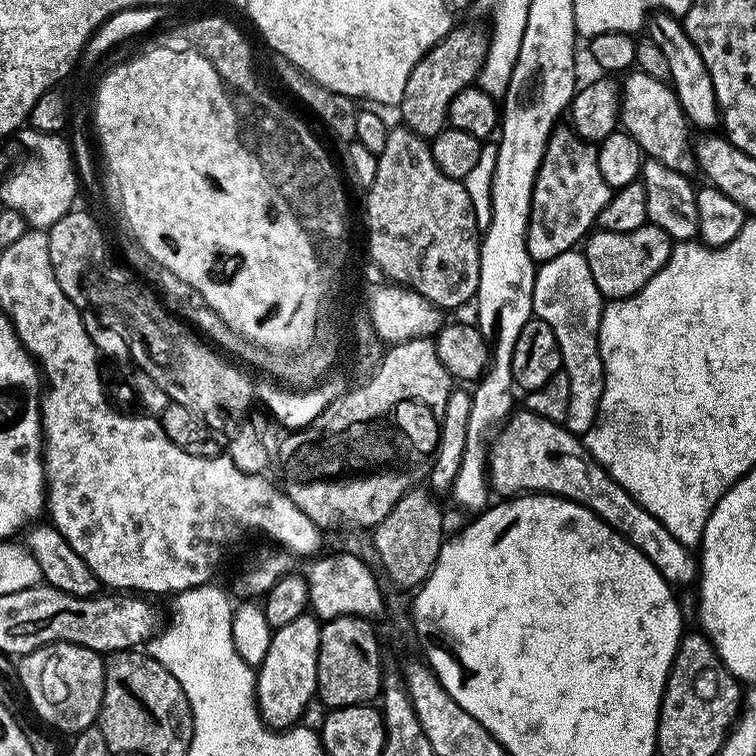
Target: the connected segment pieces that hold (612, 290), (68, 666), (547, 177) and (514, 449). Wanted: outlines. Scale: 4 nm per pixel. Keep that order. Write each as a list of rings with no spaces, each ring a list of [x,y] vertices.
[[[649,222],[638,226],[638,230],[597,229],[587,237],[584,253],[601,296],[608,300],[625,300],[627,296],[642,290],[642,286],[646,286],[646,282],[650,282],[650,278],[654,278],[654,274],[666,266],[673,243],[666,230]]]
[[[47,644],[31,652],[29,656],[19,657],[20,684],[32,703],[32,708],[48,724],[53,724],[60,732],[75,734],[85,728],[93,727],[100,715],[102,690],[104,689],[104,661],[101,653],[83,648],[77,644]]]
[[[571,127],[553,128],[534,182],[526,230],[526,250],[534,262],[573,251],[593,231],[598,214],[612,199],[613,189],[602,178],[602,170],[598,170],[596,149],[595,143],[582,139]]]
[[[527,410],[513,411],[506,423],[491,437],[488,449],[488,482],[493,493],[500,498],[515,498],[521,494],[551,494],[563,496],[566,500],[573,500],[586,506],[594,514],[602,517],[613,530],[622,534],[662,574],[668,584],[677,589],[684,588],[687,584],[695,585],[698,580],[698,560],[693,549],[682,546],[658,518],[654,518],[648,511],[628,493],[612,475],[601,466],[588,452],[588,445],[581,437],[575,436],[563,424],[555,424],[538,414]]]

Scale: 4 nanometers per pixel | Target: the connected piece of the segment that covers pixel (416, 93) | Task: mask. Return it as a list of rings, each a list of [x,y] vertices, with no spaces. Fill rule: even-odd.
[[[476,24],[453,26],[423,58],[410,70],[410,79],[406,82],[406,90],[402,94],[398,111],[403,127],[414,130],[414,134],[431,138],[440,133],[443,128],[449,127],[448,111],[450,102],[464,88],[473,87],[477,83],[480,67],[488,53],[487,27],[479,28]]]

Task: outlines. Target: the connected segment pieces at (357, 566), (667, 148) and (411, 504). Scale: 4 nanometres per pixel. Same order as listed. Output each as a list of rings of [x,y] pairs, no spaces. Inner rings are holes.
[[[345,551],[334,556],[323,556],[313,559],[307,570],[304,570],[308,583],[309,607],[317,619],[325,621],[342,616],[360,616],[372,620],[385,611],[386,598],[383,589],[380,590],[368,564]]]
[[[639,70],[629,71],[623,80],[618,113],[623,131],[629,132],[636,139],[645,157],[661,160],[675,172],[692,174],[693,171],[695,173],[698,165],[693,137],[688,137],[688,131],[690,131],[688,117],[685,116],[671,83],[650,78],[650,74]]]
[[[427,487],[411,488],[398,498],[398,502],[394,502],[394,510],[390,510],[390,514],[386,514],[386,518],[371,529],[370,535],[380,559],[379,567],[388,571],[391,583],[401,590],[415,590],[424,583],[424,579],[432,573],[446,539],[444,512],[435,498]]]

